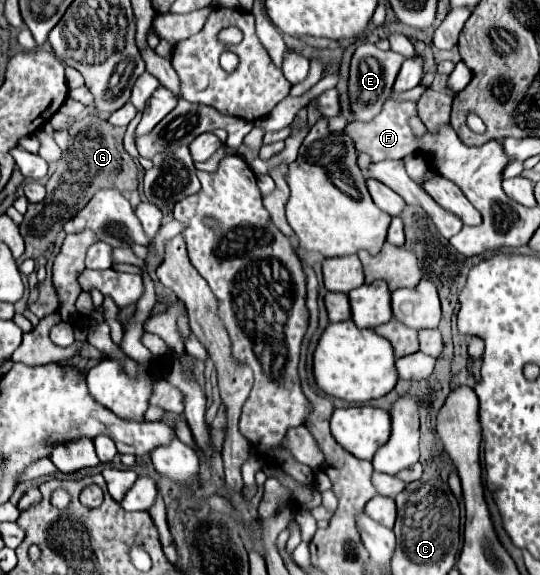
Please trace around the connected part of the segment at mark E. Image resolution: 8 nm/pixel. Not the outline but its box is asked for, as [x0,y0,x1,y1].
[349,43,405,121]

